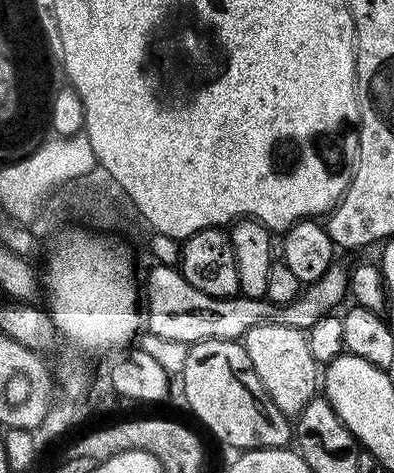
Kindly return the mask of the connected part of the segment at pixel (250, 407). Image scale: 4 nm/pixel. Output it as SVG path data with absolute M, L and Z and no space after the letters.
M202 340L188 347L181 377L191 412L220 440L235 450L286 448L293 440L292 421L269 398L245 346L238 340Z

